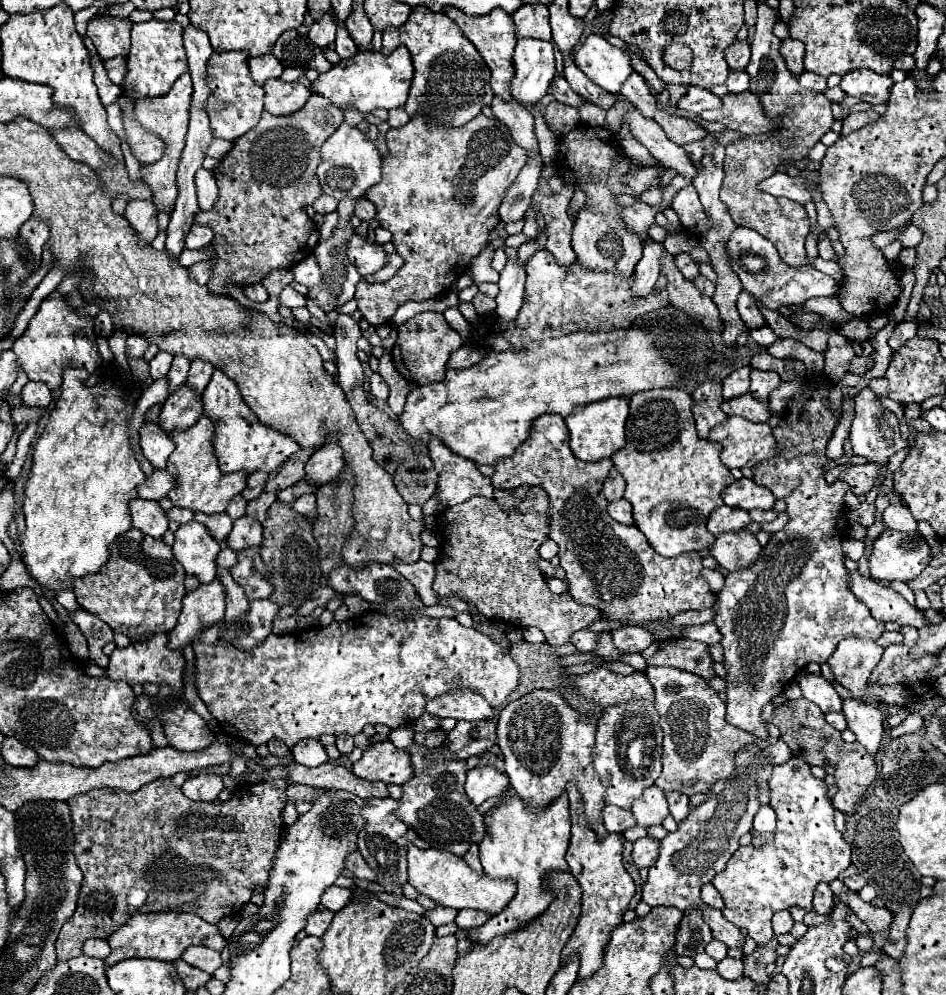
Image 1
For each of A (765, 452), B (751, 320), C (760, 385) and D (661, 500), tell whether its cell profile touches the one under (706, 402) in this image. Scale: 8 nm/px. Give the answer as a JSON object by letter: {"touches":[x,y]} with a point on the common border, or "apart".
{"A":{"touches":[716,426]},"B":"apart","C":"apart","D":{"touches":[694,420]}}

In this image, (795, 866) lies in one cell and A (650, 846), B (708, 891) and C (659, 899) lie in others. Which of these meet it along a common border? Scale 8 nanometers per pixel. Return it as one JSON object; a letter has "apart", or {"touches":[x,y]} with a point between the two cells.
{"A":"apart","B":{"touches":[719,893]},"C":{"touches":[731,922]}}

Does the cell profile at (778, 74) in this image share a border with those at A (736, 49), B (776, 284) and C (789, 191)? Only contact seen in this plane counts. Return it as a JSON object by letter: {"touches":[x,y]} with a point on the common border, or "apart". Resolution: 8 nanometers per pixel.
{"A":{"touches":[749,58]},"B":{"touches":[773,245]},"C":{"touches":[771,194]}}

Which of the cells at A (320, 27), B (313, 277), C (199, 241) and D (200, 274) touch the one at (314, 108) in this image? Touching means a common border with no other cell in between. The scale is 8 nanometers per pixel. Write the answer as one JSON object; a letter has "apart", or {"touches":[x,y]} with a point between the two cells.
{"A":"apart","B":{"touches":[302,260]},"C":{"touches":[208,226]},"D":{"touches":[211,270]}}

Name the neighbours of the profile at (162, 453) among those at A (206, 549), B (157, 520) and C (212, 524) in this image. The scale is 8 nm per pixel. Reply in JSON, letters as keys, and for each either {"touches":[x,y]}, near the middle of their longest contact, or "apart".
{"A":"apart","B":"apart","C":"apart"}

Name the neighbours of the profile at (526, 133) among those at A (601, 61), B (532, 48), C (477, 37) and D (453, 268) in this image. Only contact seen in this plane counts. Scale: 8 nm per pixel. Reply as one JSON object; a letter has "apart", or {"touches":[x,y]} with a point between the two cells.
{"A":"apart","B":{"touches":[518,101]},"C":{"touches":[502,98]},"D":{"touches":[512,135]}}

